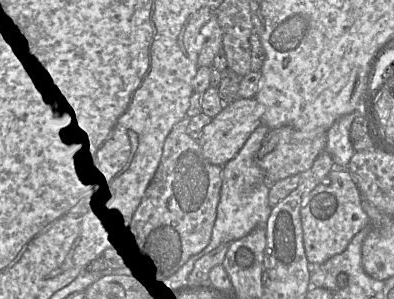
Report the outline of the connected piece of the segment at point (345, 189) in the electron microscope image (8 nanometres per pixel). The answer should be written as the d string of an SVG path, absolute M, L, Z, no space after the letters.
M334 167L328 175L307 196L301 206L304 249L310 264L322 264L331 257L342 253L353 237L370 223L362 208L362 195L347 167Z

